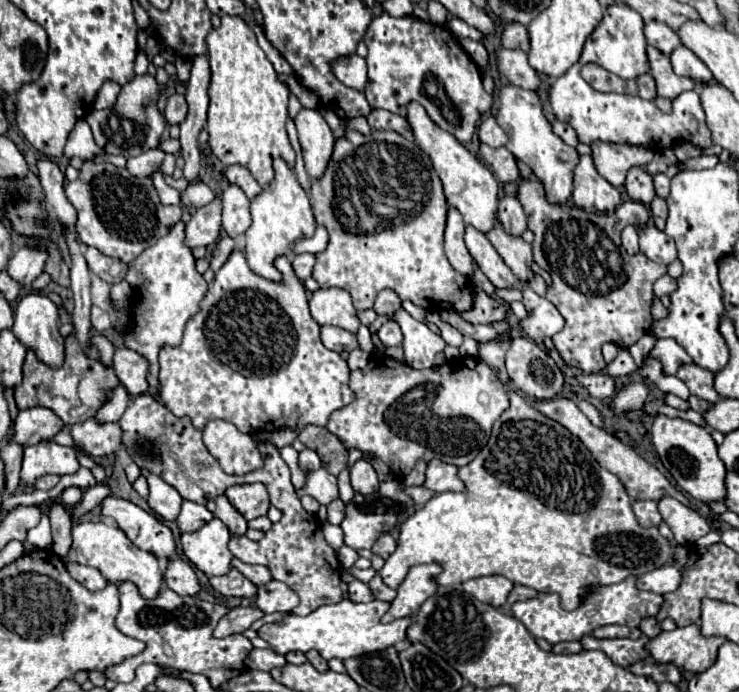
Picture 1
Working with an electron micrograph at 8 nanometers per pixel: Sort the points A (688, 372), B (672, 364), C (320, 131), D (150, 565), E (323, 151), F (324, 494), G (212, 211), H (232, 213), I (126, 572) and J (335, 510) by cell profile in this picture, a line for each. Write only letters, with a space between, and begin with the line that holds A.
A
B
C E
D I
F
G
H
J

